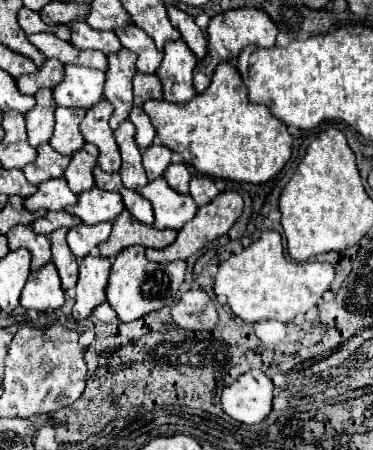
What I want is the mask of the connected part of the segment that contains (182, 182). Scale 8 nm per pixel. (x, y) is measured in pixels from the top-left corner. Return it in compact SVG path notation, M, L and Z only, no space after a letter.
M173 163L173 165L169 165L167 171L165 171L165 179L171 185L171 189L175 189L177 193L183 193L183 195L189 193L191 173L185 167L185 163Z

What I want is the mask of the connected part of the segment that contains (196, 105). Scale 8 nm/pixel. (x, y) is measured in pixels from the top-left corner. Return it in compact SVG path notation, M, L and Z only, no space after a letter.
M231 63L217 65L211 87L193 101L147 101L143 109L149 113L159 141L179 153L187 165L213 179L265 183L273 179L291 157L293 137L287 127L265 105L249 103L239 71Z

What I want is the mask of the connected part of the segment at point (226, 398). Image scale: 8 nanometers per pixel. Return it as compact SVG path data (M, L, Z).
M251 369L223 389L223 411L235 421L257 425L273 409L273 381L259 369Z

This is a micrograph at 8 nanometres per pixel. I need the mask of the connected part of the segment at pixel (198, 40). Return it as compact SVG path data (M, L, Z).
M167 5L167 13L169 13L171 23L179 29L183 41L189 45L189 49L197 55L199 61L203 61L203 57L207 55L207 35L195 25L193 17L187 15L185 11L181 11L173 5Z

